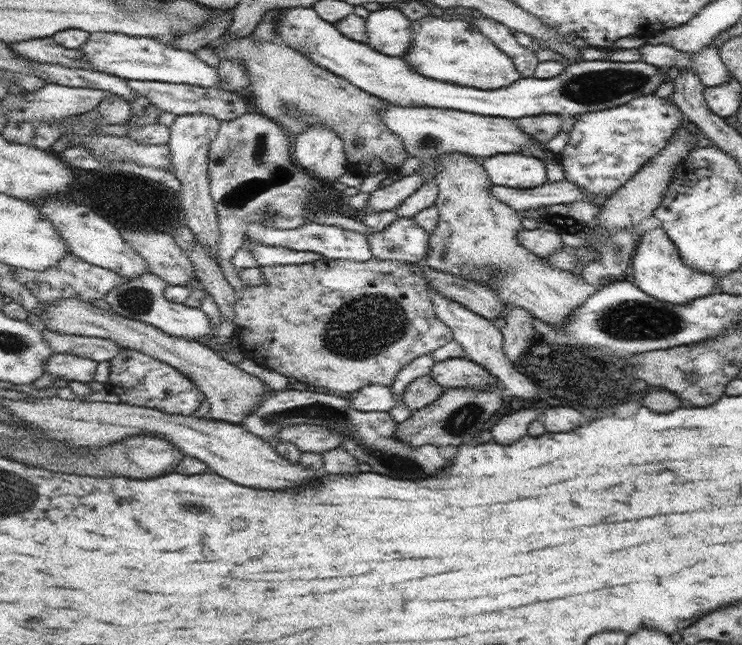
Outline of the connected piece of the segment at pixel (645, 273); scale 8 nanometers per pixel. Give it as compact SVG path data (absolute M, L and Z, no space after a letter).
M655 228L639 234L639 244L635 248L635 254L629 266L633 268L633 284L641 292L669 304L687 304L691 300L717 292L719 278L715 274L705 274L705 272L699 274L695 268L685 266L675 244L669 240L663 228Z

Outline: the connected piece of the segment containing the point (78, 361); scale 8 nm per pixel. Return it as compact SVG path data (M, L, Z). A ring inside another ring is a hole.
M55 352L49 360L49 364L45 366L45 372L51 374L53 378L65 378L69 380L77 380L77 382L93 382L93 374L95 374L95 366L97 362L91 358L81 358L75 354L67 354L67 352Z

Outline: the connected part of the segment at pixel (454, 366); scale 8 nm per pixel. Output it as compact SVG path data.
M449 358L435 362L429 374L439 386L443 386L443 390L485 390L493 384L499 384L497 378L491 376L483 366L467 358Z

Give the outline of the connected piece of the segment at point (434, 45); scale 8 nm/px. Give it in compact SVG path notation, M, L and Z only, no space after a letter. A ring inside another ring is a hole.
M431 12L421 20L413 20L409 26L411 44L407 54L403 56L403 62L415 74L479 90L505 88L521 78L511 60L503 52L499 52L499 48L487 36L483 36L483 32L479 32L477 26L469 22Z

